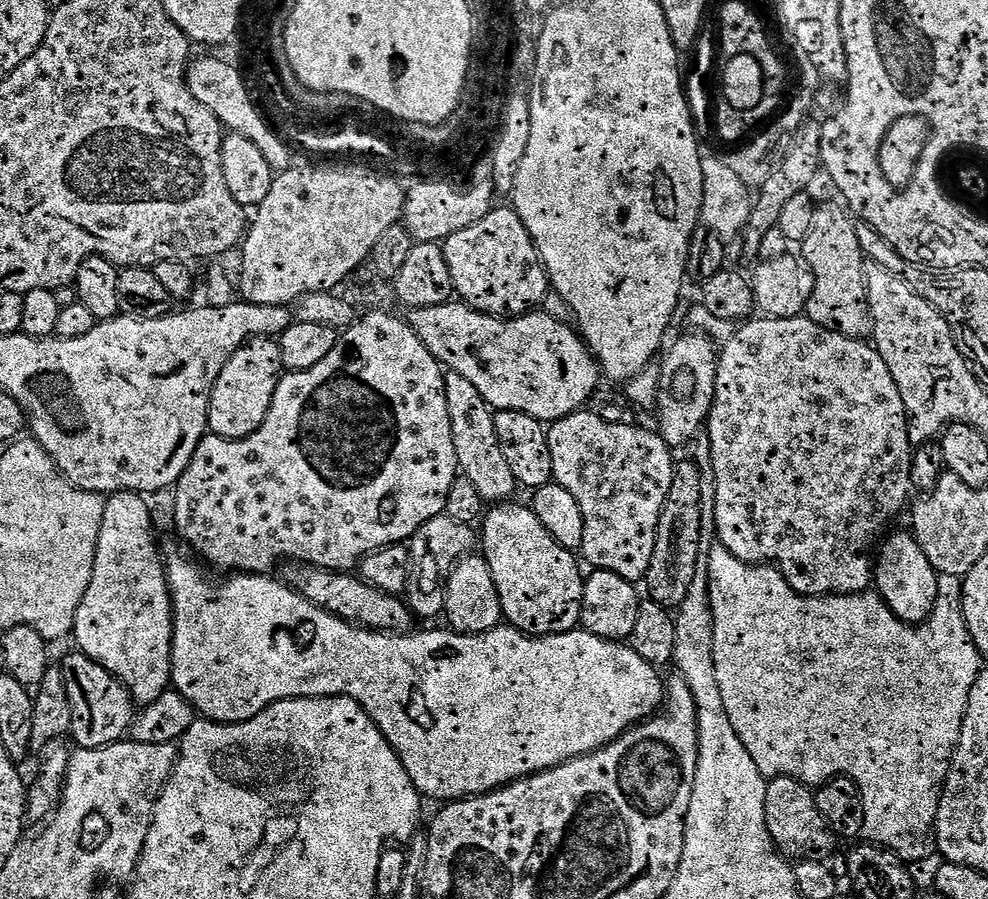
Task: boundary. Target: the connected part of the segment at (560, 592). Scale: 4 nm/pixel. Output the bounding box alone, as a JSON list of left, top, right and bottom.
[482,502,585,636]

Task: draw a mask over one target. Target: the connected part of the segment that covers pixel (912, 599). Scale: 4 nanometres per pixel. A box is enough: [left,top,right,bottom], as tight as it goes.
[874,531,938,624]

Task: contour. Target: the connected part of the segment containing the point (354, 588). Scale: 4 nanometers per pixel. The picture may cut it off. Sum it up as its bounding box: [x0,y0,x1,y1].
[283,562,413,634]

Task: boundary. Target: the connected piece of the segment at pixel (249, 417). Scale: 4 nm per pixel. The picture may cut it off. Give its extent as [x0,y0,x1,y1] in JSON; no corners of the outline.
[208,338,281,440]

